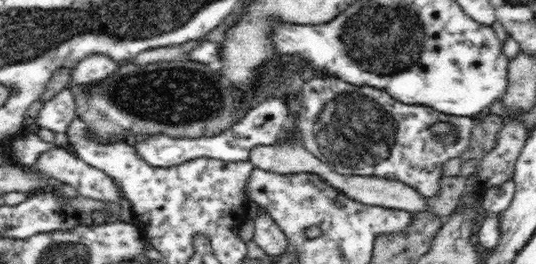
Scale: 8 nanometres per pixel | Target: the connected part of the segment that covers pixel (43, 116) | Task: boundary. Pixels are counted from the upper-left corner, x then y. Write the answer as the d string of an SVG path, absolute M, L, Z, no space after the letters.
M66 87L60 93L46 100L39 110L36 124L39 129L63 135L67 126L77 118L75 99Z

